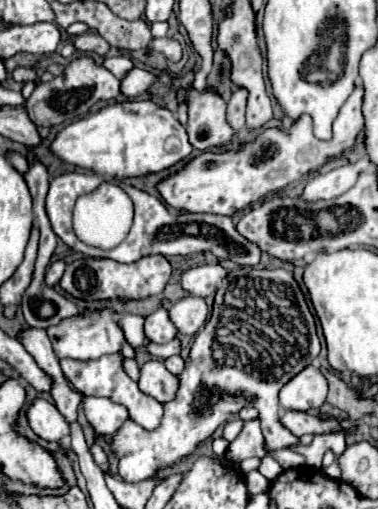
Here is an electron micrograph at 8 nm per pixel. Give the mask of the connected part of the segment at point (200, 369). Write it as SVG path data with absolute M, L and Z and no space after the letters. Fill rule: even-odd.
M238 268L232 270L216 290L216 300L212 308L212 316L206 322L206 326L196 334L190 358L186 362L186 368L180 376L180 390L176 398L168 404L164 404L164 418L160 426L152 432L146 432L142 426L138 426L134 420L126 420L124 426L116 432L112 442L112 452L118 456L118 474L124 482L136 484L142 482L156 472L170 468L178 462L182 462L186 456L190 456L196 450L196 444L208 438L208 424L214 424L214 420L224 420L224 406L254 406L260 414L262 432L264 432L264 448L268 452L276 452L282 448L290 448L294 444L300 444L300 440L280 426L280 406L278 406L278 392L280 388L296 376L302 368L306 368L320 352L320 340L316 336L316 324L314 316L304 300L304 294L300 292L296 280L292 278L292 272L278 268L278 270L262 270L262 268ZM214 352L224 352L224 358L216 360Z

